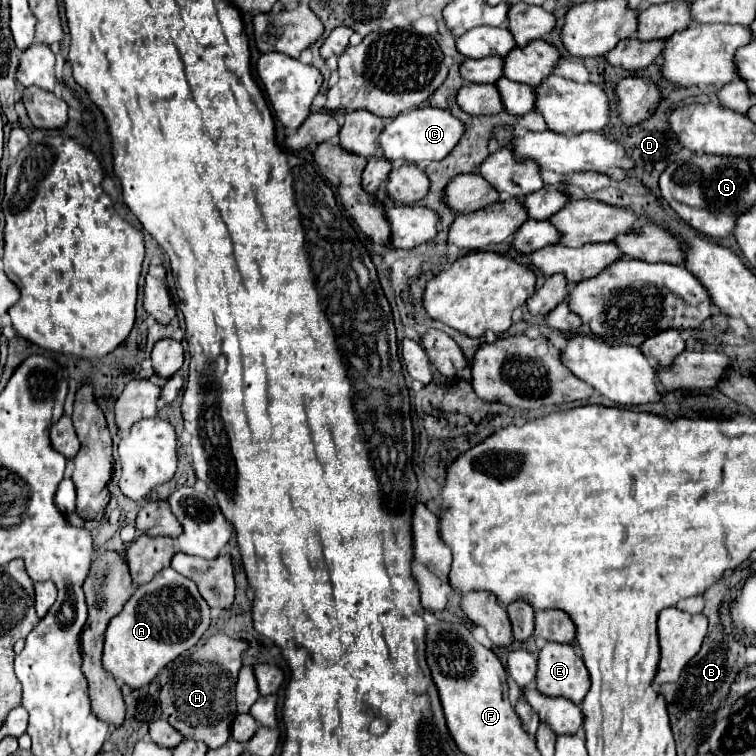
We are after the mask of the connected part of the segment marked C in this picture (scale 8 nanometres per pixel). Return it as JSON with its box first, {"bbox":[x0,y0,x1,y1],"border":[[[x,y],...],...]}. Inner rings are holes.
{"bbox":[378,106,464,166],"border":[[[426,106],[412,112],[402,112],[392,118],[392,122],[384,126],[382,134],[378,136],[378,148],[382,150],[382,156],[388,162],[412,162],[416,166],[426,166],[434,160],[442,160],[444,156],[448,156],[460,140],[462,132],[464,124],[450,112]]]}

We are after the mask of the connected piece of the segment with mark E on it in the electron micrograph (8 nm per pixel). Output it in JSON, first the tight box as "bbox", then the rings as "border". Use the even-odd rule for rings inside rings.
{"bbox":[536,642,590,704],"border":[[[546,642],[538,654],[538,672],[536,672],[536,690],[550,698],[568,698],[570,702],[580,704],[590,688],[590,674],[570,644]]]}

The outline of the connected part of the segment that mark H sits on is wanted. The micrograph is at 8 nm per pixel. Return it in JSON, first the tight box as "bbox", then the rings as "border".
{"bbox":[160,632,248,748],"border":[[[222,632],[208,638],[198,650],[168,664],[168,680],[160,690],[164,718],[184,736],[202,740],[210,748],[220,748],[230,740],[230,726],[236,718],[236,678],[242,668],[242,654],[248,648],[244,640],[234,640]]]}

